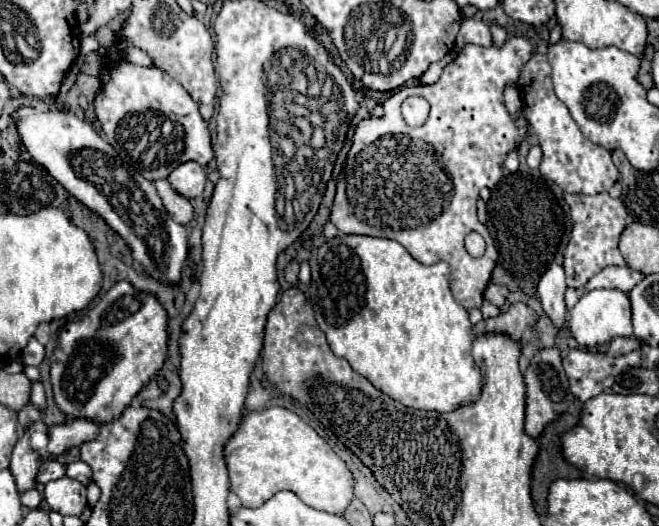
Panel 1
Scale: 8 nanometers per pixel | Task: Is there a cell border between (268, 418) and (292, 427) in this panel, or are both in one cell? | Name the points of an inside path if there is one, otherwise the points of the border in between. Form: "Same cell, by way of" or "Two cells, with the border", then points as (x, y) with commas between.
Same cell, by way of (279, 422)

